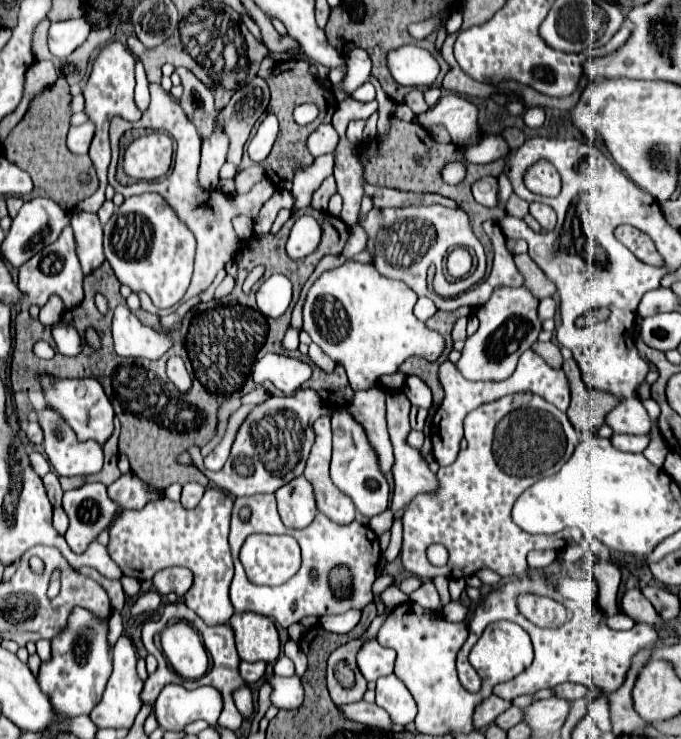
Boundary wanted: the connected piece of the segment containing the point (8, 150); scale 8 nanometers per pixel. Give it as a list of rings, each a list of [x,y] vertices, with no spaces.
[[[58,77],[54,85],[42,89],[32,101],[22,117],[22,121],[14,127],[14,131],[4,141],[4,153],[8,161],[16,163],[22,171],[26,171],[34,181],[34,191],[26,195],[24,199],[36,199],[36,197],[48,197],[56,201],[62,209],[74,211],[80,201],[90,197],[98,183],[90,183],[90,187],[82,187],[80,173],[94,173],[92,161],[88,155],[74,155],[66,147],[66,133],[70,127],[70,89],[64,77]]]

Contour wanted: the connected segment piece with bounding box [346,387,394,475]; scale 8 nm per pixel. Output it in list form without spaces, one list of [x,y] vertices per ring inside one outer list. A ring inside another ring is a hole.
[[[372,387],[366,391],[354,391],[354,397],[346,411],[356,419],[364,431],[368,441],[372,443],[376,457],[380,461],[380,471],[384,475],[390,473],[394,455],[392,455],[392,443],[386,431],[386,393],[380,387]]]

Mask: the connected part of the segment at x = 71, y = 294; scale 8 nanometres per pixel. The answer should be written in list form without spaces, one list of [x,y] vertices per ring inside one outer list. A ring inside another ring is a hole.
[[[66,227],[60,233],[56,243],[44,247],[40,253],[36,253],[30,261],[26,261],[18,269],[18,287],[26,293],[24,305],[36,303],[38,307],[42,307],[50,295],[58,293],[62,297],[62,301],[66,303],[66,307],[76,307],[84,299],[82,281],[84,281],[84,275],[80,271],[80,261],[76,257],[76,245],[74,245],[74,235],[72,235],[70,227]]]

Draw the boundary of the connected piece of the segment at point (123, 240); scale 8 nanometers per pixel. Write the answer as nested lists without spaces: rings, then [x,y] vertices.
[[[144,193],[144,195],[136,195],[136,197],[126,199],[114,211],[114,215],[108,219],[108,223],[104,225],[104,253],[106,253],[108,263],[114,269],[116,277],[120,279],[120,283],[128,285],[134,293],[136,291],[148,293],[152,303],[160,309],[172,307],[184,297],[184,293],[190,285],[190,277],[192,277],[194,247],[196,247],[196,241],[194,241],[190,229],[186,225],[180,225],[174,211],[156,193]]]

